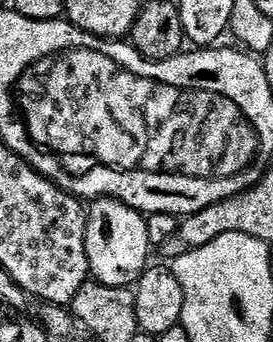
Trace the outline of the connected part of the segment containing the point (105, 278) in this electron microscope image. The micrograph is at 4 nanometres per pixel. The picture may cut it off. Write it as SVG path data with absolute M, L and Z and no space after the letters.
M97 197L87 209L85 250L91 277L108 287L128 288L140 280L150 260L150 234L145 217L112 197Z

